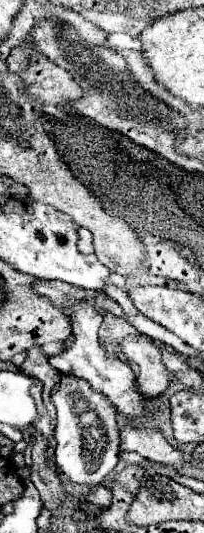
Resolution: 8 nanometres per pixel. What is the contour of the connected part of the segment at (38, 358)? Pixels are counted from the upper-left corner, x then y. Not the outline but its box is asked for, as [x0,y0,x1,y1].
[20,346,56,419]

